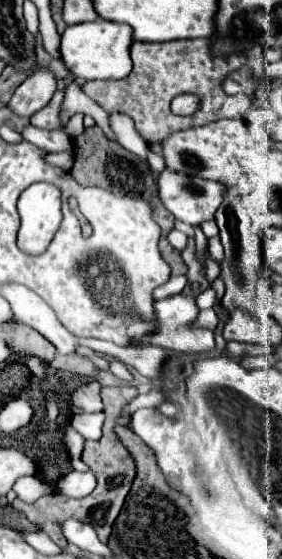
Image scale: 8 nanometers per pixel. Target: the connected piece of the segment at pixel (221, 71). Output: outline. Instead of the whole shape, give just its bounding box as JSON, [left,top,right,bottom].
[82,39,252,143]

